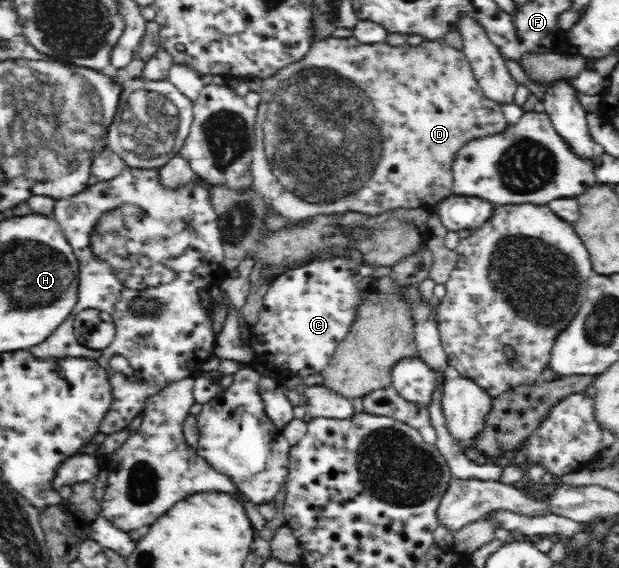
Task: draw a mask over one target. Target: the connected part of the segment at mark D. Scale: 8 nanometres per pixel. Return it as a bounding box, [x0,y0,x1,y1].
[251,36,509,236]

